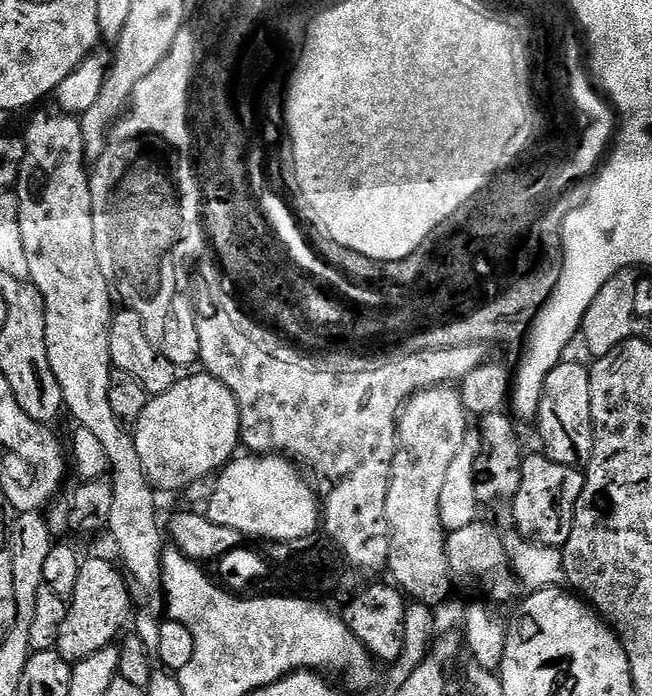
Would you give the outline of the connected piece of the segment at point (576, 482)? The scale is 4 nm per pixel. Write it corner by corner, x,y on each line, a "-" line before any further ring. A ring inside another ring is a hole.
543,454
525,455
520,466
518,494
510,501
512,516
516,519
515,531
530,543
563,549
570,538
574,510
584,489
584,477
585,473
579,467
559,464

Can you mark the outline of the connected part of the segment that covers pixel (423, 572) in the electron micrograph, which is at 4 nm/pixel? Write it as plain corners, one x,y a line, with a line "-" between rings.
437,386
434,388
421,388
416,392
400,409
400,419
396,421
396,453
394,454
394,462
392,463
392,473
390,474
390,490
386,494
386,522
388,523
388,566
387,575
394,581
397,588
404,593
405,597
411,598
417,604
427,604
429,606
437,606
448,596
448,591
454,588
452,573
448,571
448,559
446,558
446,533
440,515
438,514
438,498
442,495
442,486
446,483
446,470
450,470
450,461
458,454
458,450
462,450
464,440
470,434
470,417
464,411
462,402
460,401
459,391
452,386

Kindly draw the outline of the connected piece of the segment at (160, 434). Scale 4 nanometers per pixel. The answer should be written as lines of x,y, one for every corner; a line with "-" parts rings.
199,375
177,379
170,390
151,397
134,425
142,470
161,493
183,493
203,476
219,473
241,447
240,407
234,394
218,378

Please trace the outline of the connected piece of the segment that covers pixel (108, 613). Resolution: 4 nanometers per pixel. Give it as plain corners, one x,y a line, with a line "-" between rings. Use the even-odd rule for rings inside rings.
100,556
80,561
78,586
74,586
74,594
68,600
66,622
62,622
62,630
58,630
55,647
60,657
73,666
80,660
90,658
90,654
98,654
98,650
109,647
125,631
124,623
127,620
129,623
133,611
132,598
128,595
129,581
125,573
113,564

